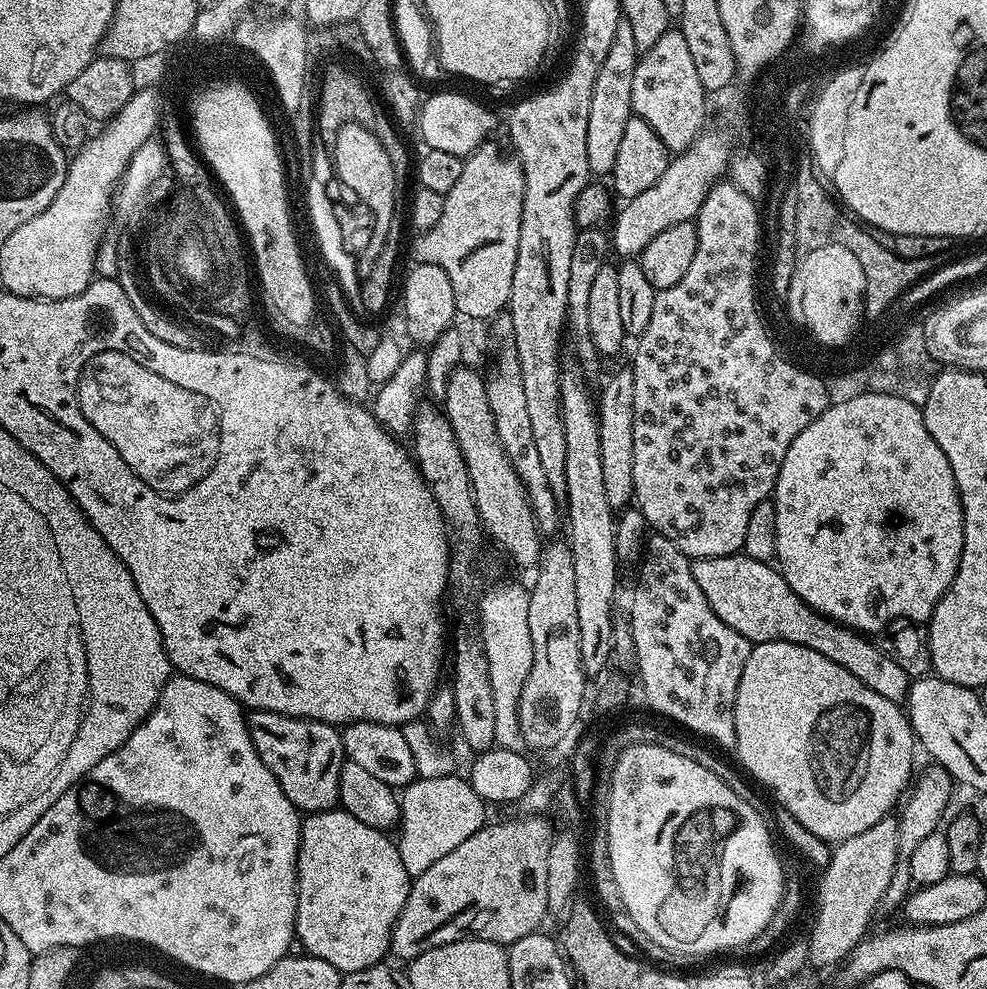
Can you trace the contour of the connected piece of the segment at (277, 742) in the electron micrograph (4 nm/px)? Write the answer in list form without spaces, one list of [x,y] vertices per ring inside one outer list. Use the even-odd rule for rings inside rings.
[[[259,710],[249,711],[246,719],[258,758],[262,758],[266,770],[278,778],[278,786],[282,786],[286,798],[290,798],[295,808],[311,814],[337,807],[340,798],[338,778],[346,759],[344,738],[337,725]]]

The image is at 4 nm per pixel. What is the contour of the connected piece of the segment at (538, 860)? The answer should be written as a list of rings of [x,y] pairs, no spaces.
[[[543,815],[524,816],[517,818],[518,820],[500,820],[497,824],[488,822],[472,834],[466,841],[459,843],[450,854],[445,854],[438,862],[430,866],[425,873],[415,877],[412,882],[412,889],[406,898],[406,902],[402,906],[402,914],[398,914],[396,925],[392,931],[392,947],[391,955],[397,956],[403,962],[410,962],[414,958],[418,958],[418,954],[422,954],[426,950],[434,950],[434,946],[446,946],[450,942],[458,942],[459,940],[485,940],[486,942],[494,942],[495,944],[510,945],[518,942],[518,938],[526,938],[526,934],[537,931],[541,927],[540,924],[544,920],[544,915],[550,911],[547,896],[547,863],[549,861],[549,853],[551,842],[554,835],[554,827]]]

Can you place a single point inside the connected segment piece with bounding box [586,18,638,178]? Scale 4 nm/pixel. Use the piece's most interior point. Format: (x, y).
(610, 108)

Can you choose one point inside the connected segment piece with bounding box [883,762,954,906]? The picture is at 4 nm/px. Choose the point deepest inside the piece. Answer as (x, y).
(921, 815)

